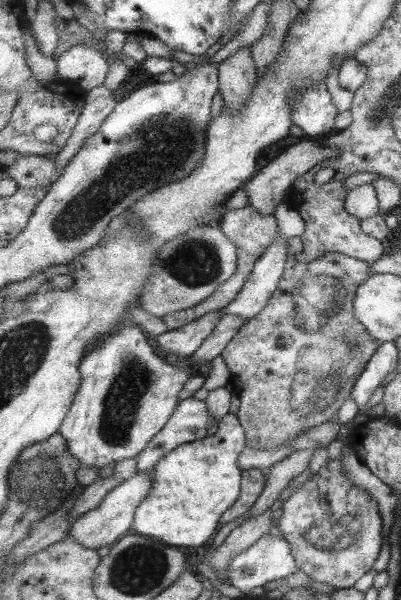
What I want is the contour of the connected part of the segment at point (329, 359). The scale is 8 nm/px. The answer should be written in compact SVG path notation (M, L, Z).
M328 253L320 259L312 263L300 263L295 258L295 255L290 257L290 261L286 264L284 275L279 283L278 289L266 304L266 307L254 318L248 320L240 333L228 344L228 347L223 351L222 357L226 360L229 370L231 371L231 385L234 392L240 399L240 407L237 414L239 421L245 429L247 436L247 445L254 450L276 450L278 445L288 442L288 440L296 440L300 434L312 430L324 423L332 422L338 411L344 407L344 403L353 397L353 391L360 379L360 376L366 371L370 360L379 350L378 341L369 331L368 328L357 318L355 312L355 299L359 292L361 283L370 279L371 263L348 257L342 253Z

